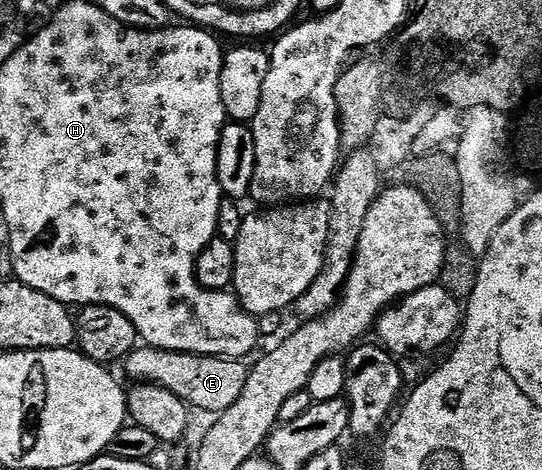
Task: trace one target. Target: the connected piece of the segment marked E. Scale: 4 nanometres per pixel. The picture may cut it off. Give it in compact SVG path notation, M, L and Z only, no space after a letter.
M147 346L133 348L132 353L124 357L122 367L132 382L162 386L193 409L201 408L204 412L212 412L211 414L222 413L234 406L234 402L238 402L238 394L242 394L242 386L246 386L249 370L249 365L243 359L196 356L192 352L171 352Z

